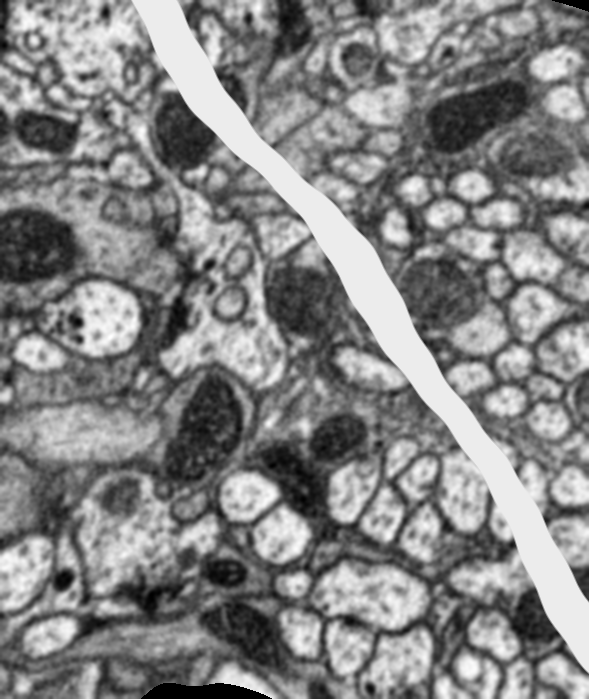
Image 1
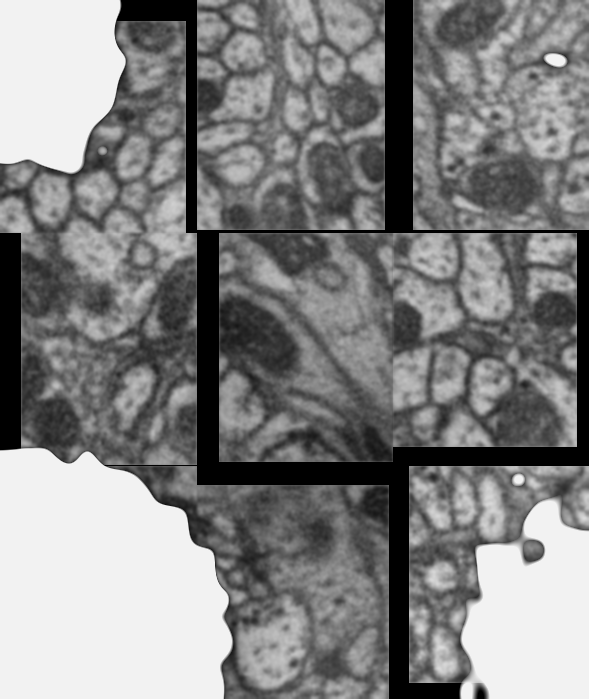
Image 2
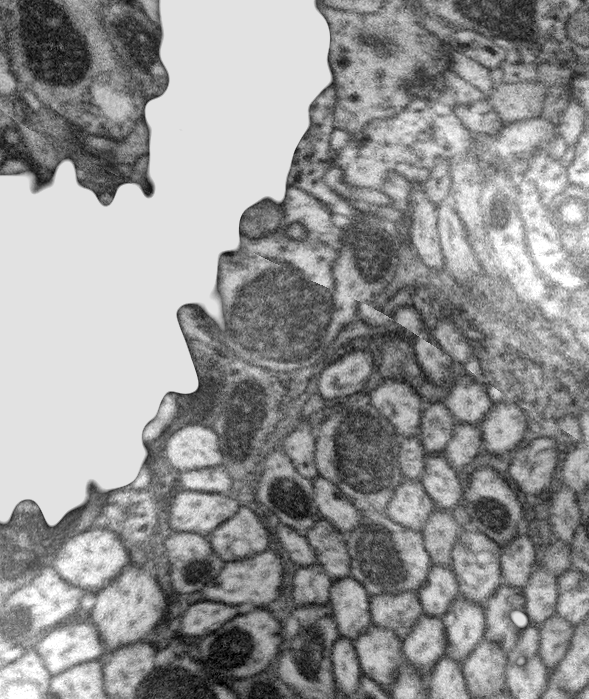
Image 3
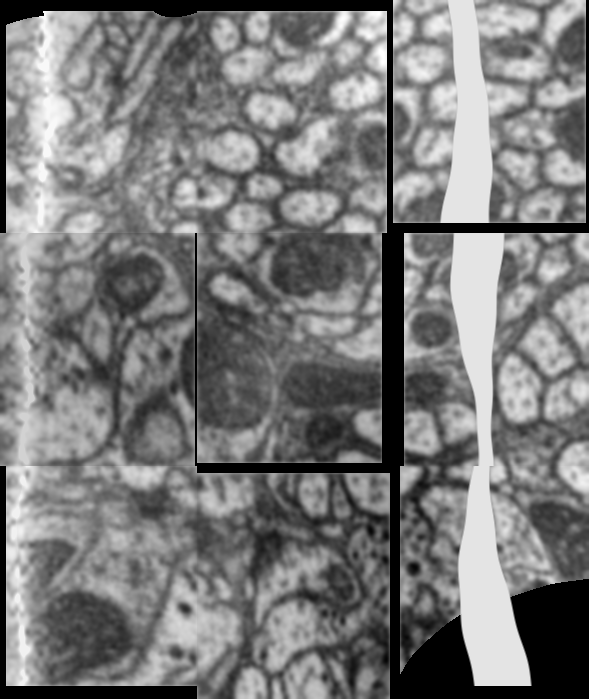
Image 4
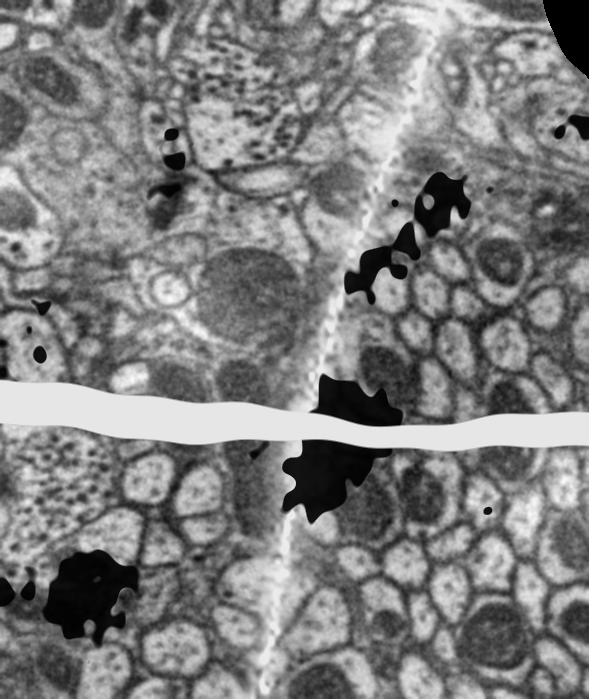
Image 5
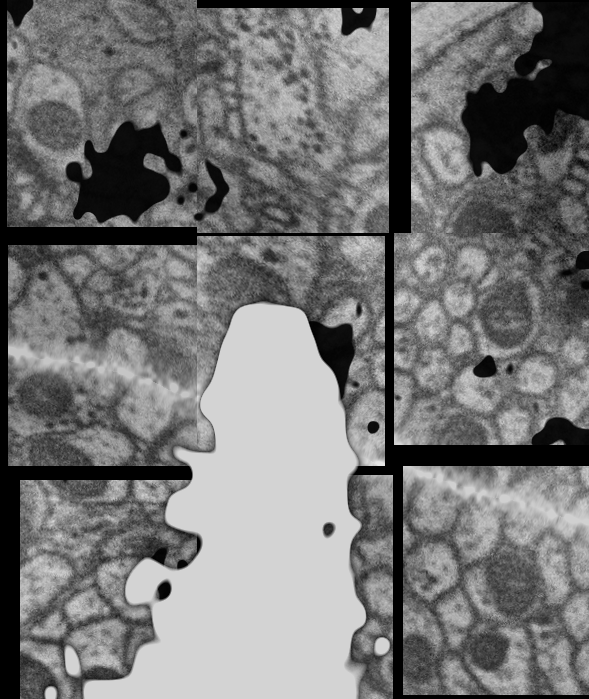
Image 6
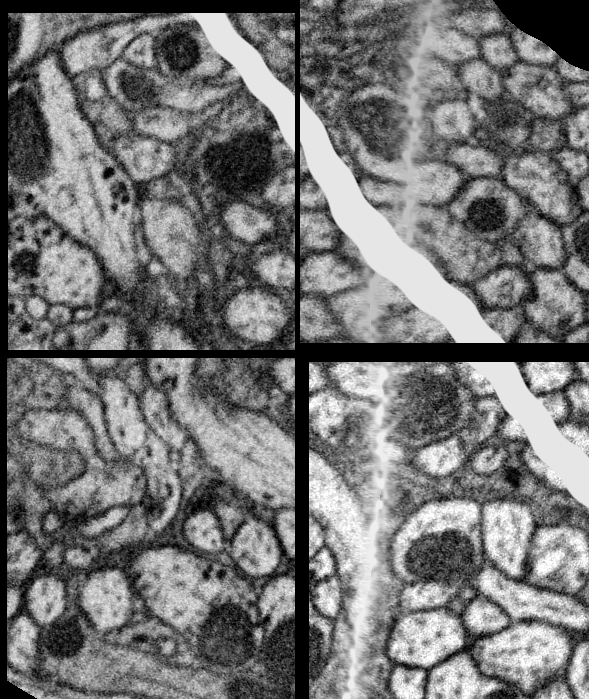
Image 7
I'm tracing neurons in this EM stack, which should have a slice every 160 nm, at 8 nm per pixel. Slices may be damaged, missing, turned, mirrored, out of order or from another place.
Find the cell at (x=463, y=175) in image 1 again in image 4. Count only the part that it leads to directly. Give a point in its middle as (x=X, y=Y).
(x=235, y=151)

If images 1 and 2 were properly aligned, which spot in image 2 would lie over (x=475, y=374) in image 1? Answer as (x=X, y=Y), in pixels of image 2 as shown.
(x=313, y=49)

